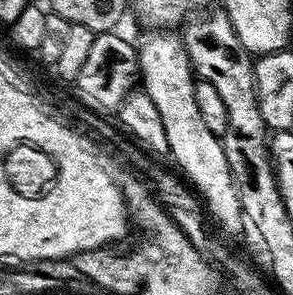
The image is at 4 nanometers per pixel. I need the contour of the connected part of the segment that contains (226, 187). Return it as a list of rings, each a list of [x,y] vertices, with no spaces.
[[[145,30],[142,33],[141,41],[135,44],[139,76],[145,82],[143,91],[151,98],[151,102],[155,102],[159,118],[163,118],[169,156],[178,164],[176,167],[180,175],[200,196],[212,223],[222,233],[237,232],[241,224],[246,223],[245,214],[241,210],[237,187],[231,178],[222,137],[211,134],[199,114],[199,105],[195,102],[195,73],[185,43],[173,30]]]

